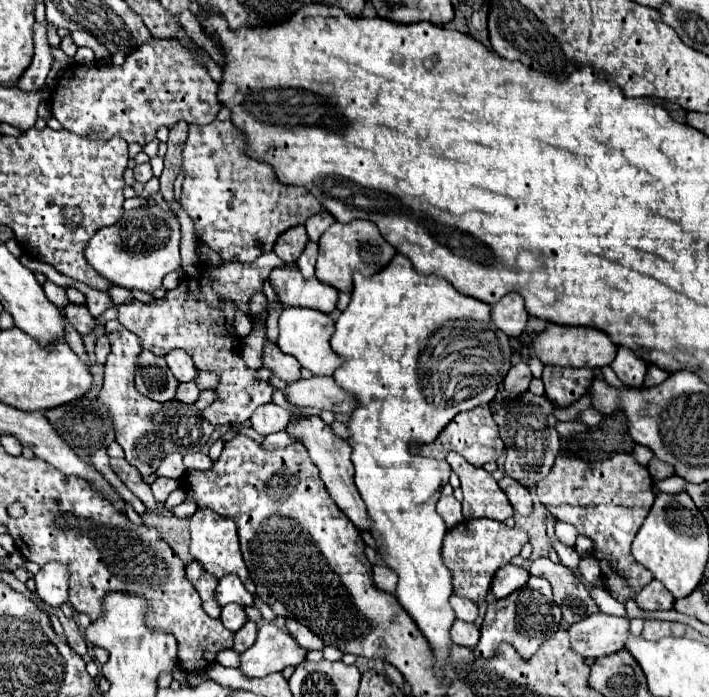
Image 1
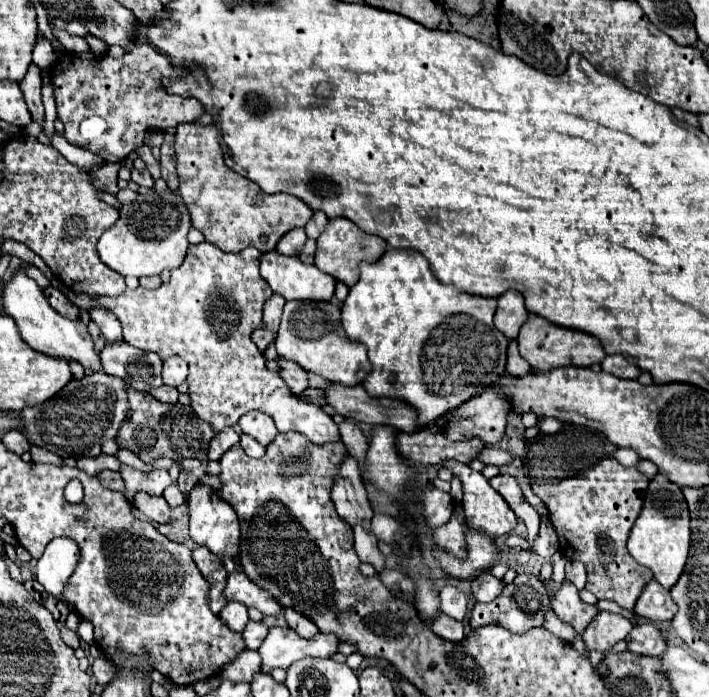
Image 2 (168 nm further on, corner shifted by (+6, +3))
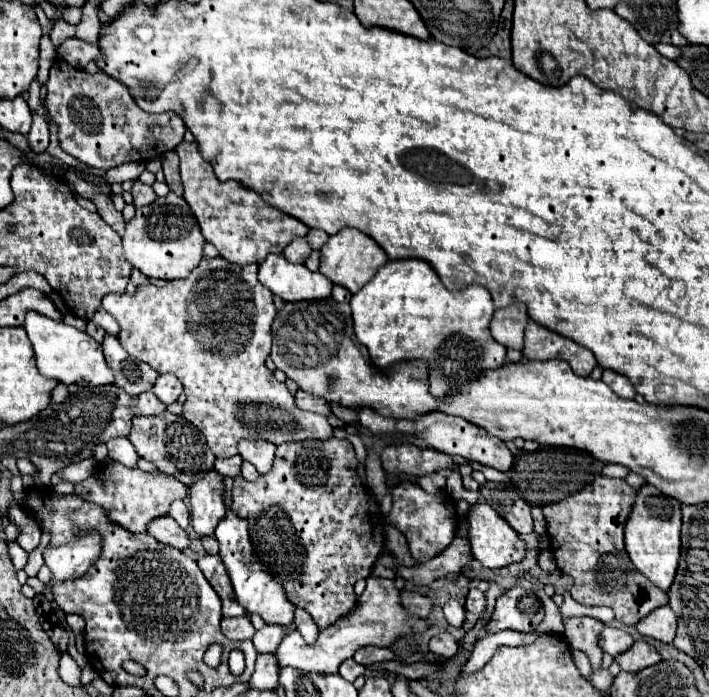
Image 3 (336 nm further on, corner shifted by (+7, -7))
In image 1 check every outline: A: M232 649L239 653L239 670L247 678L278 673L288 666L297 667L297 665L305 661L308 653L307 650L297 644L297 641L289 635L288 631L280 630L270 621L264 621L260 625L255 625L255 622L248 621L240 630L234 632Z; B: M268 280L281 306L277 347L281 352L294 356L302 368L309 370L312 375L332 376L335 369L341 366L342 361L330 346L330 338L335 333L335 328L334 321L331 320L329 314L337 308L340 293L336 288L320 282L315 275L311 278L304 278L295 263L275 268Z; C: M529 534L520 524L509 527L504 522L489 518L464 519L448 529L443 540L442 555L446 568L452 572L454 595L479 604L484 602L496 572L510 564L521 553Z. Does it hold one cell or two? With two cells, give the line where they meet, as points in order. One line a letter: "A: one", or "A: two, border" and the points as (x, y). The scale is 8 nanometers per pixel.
A: two, border (258, 625), (254, 642), (239, 653)
B: two, border (281, 307), (306, 306), (328, 315)
C: one

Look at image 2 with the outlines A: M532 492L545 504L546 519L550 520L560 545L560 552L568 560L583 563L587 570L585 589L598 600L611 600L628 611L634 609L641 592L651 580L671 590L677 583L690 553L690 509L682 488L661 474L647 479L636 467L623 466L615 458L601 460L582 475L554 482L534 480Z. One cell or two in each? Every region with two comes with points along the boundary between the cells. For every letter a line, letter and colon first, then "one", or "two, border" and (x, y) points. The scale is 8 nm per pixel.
A: two, border (650, 480), (625, 546), (638, 562), (650, 570), (654, 579)

